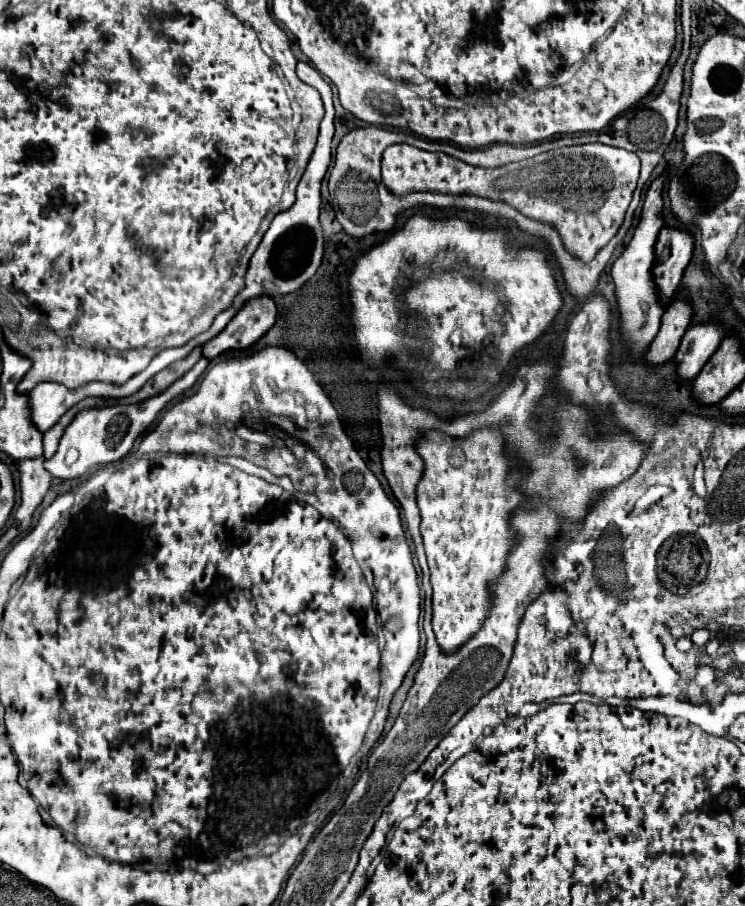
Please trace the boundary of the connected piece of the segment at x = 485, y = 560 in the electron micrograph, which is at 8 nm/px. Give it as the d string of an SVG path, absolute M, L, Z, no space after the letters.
M488 427L474 431L464 439L448 437L436 429L430 429L416 441L414 449L424 463L422 477L416 485L416 499L422 515L420 531L430 565L430 583L434 589L432 629L440 651L452 655L482 629L494 599L490 583L498 581L504 575L508 557L520 543L516 531L512 531L508 521L514 517L516 509L522 509L528 501L520 485L528 477L530 469L514 449L504 451L506 445L500 431Z

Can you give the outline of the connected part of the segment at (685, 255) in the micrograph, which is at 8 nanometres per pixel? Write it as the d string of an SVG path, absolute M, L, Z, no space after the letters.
M662 227L656 241L656 263L654 277L662 291L662 303L668 305L670 297L676 293L682 273L692 259L694 235L676 227Z

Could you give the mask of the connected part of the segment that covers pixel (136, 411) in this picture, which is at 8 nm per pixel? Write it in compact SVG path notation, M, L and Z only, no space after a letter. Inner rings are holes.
M202 357L184 377L180 377L178 381L174 381L166 391L142 401L142 403L130 403L130 405L106 405L106 407L92 407L92 409L82 409L74 419L72 423L66 427L62 439L60 439L60 447L56 451L56 455L52 459L48 459L44 463L44 467L54 475L54 477L60 477L60 479L74 479L74 477L80 477L84 475L92 465L100 465L100 463L112 463L112 461L118 461L122 457L126 457L136 441L136 437L140 437L150 425L152 421L158 417L158 413L174 399L178 397L180 393L184 393L186 389L190 389L196 379L204 373L204 369L208 367L208 359ZM70 447L76 447L80 451L80 457L76 463L72 465L66 465L66 453Z

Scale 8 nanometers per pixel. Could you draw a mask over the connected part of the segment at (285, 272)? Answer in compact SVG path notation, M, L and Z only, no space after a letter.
M300 61L300 63L296 65L296 73L298 73L298 77L300 77L304 83L312 85L312 87L320 93L320 97L322 97L322 101L324 101L326 115L324 115L324 119L322 119L322 123L320 123L320 135L318 135L316 149L314 149L314 153L312 153L312 157L310 157L310 161L308 161L308 167L306 167L306 171L304 171L304 175L302 175L298 187L296 187L296 201L294 201L294 205L292 205L290 209L286 209L286 211L280 211L280 213L274 217L270 229L264 233L262 243L258 245L254 257L250 259L250 267L248 267L248 271L246 271L246 287L234 297L232 305L230 305L228 309L224 309L224 311L214 319L214 323L210 325L210 329L204 331L204 333L200 333L200 335L196 335L194 339L190 339L190 341L188 341L186 345L182 345L182 347L162 349L162 351L150 361L150 365L148 365L142 373L130 377L124 385L116 385L116 399L128 397L128 395L136 393L152 375L156 375L158 371L162 371L164 367L168 367L172 361L184 359L196 345L204 345L208 339L212 339L214 335L218 335L248 299L258 297L258 295L276 297L276 295L292 293L292 291L300 289L308 279L312 279L312 275L318 271L318 267L320 267L320 263L322 263L322 253L324 253L322 227L320 227L320 221L318 221L318 213L320 213L320 183L322 183L322 179L324 179L324 175L326 175L326 171L328 171L330 155L332 155L334 105L332 105L332 89L330 89L330 85L324 81L324 77L322 77L312 65Z

